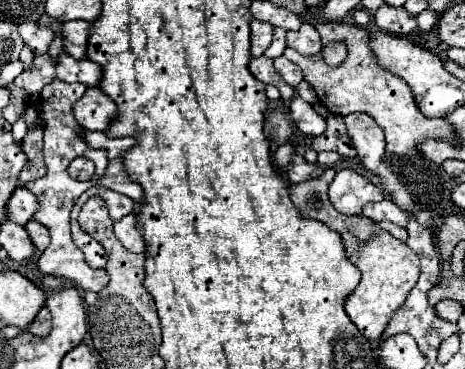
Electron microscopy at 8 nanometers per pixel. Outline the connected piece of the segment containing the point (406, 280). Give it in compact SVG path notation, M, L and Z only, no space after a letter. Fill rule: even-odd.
M326 168L324 178L316 178L316 180L302 182L302 184L292 184L292 202L298 206L298 210L304 216L318 220L342 234L348 258L362 272L360 294L350 294L344 302L346 314L368 340L378 340L382 332L386 330L394 312L404 304L406 296L416 286L418 274L420 274L420 262L416 254L404 242L390 236L376 222L368 220L366 216L342 216L340 212L334 210L334 206L328 200L328 184L330 184L330 178L334 178L334 174L336 170ZM312 196L318 198L318 208L310 208L308 200Z

